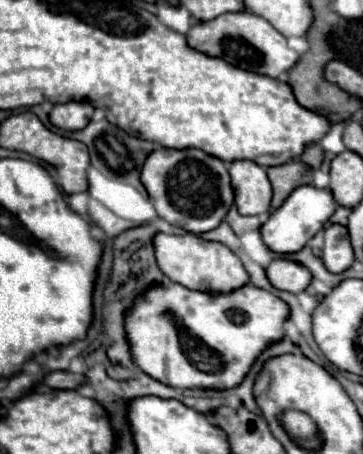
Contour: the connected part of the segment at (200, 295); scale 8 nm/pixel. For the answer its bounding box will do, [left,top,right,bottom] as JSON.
[125,282,289,390]

